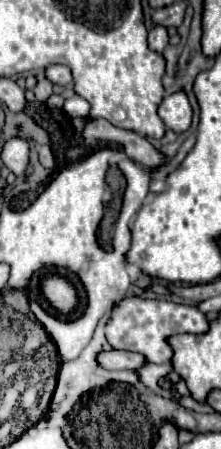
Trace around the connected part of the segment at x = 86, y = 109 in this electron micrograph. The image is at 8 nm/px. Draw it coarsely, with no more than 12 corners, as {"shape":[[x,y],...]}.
{"shape":[[84,97],[64,101],[64,111],[70,117],[86,117],[90,103]]}

